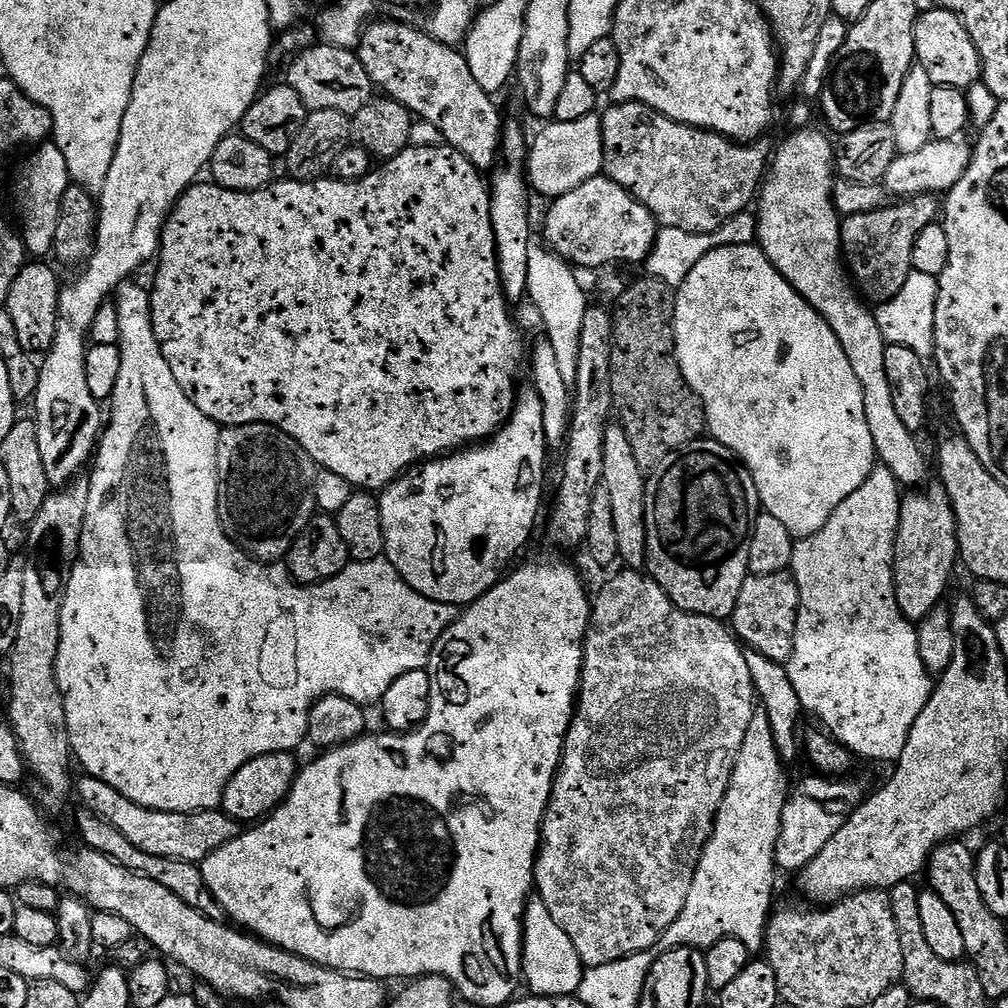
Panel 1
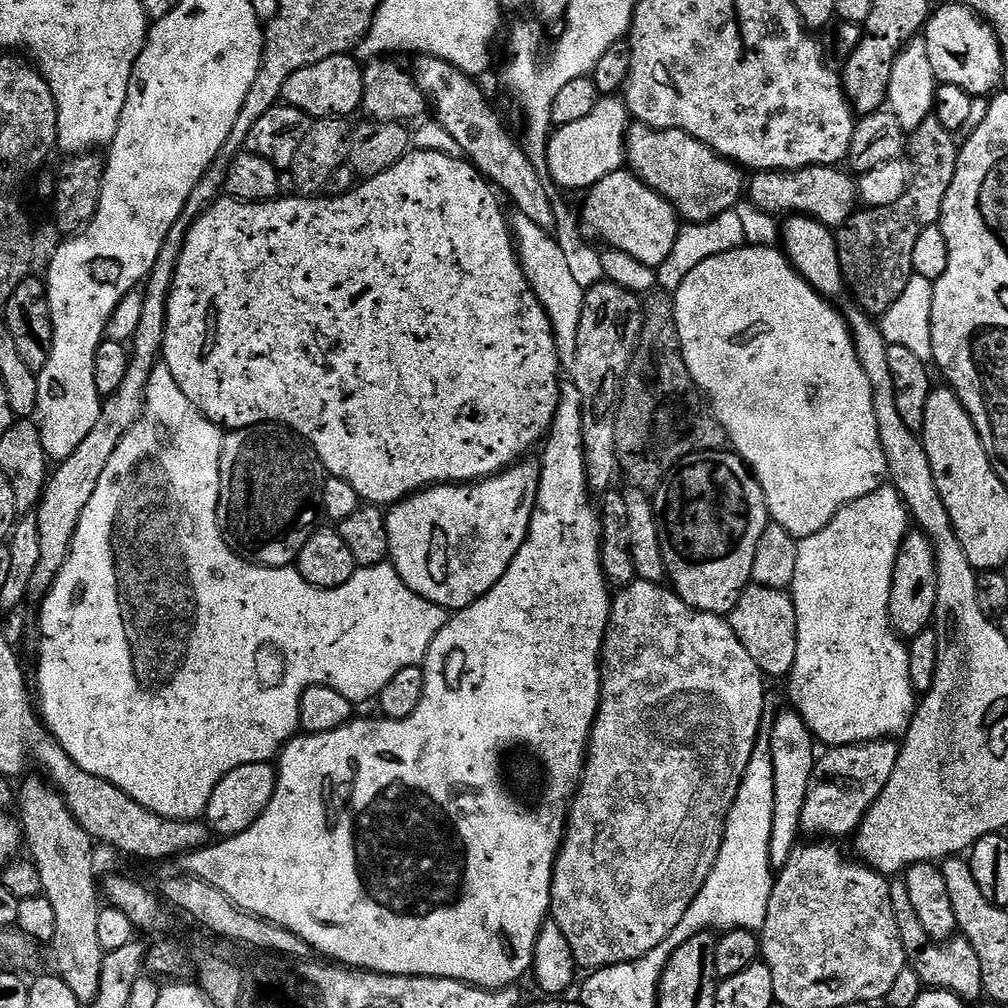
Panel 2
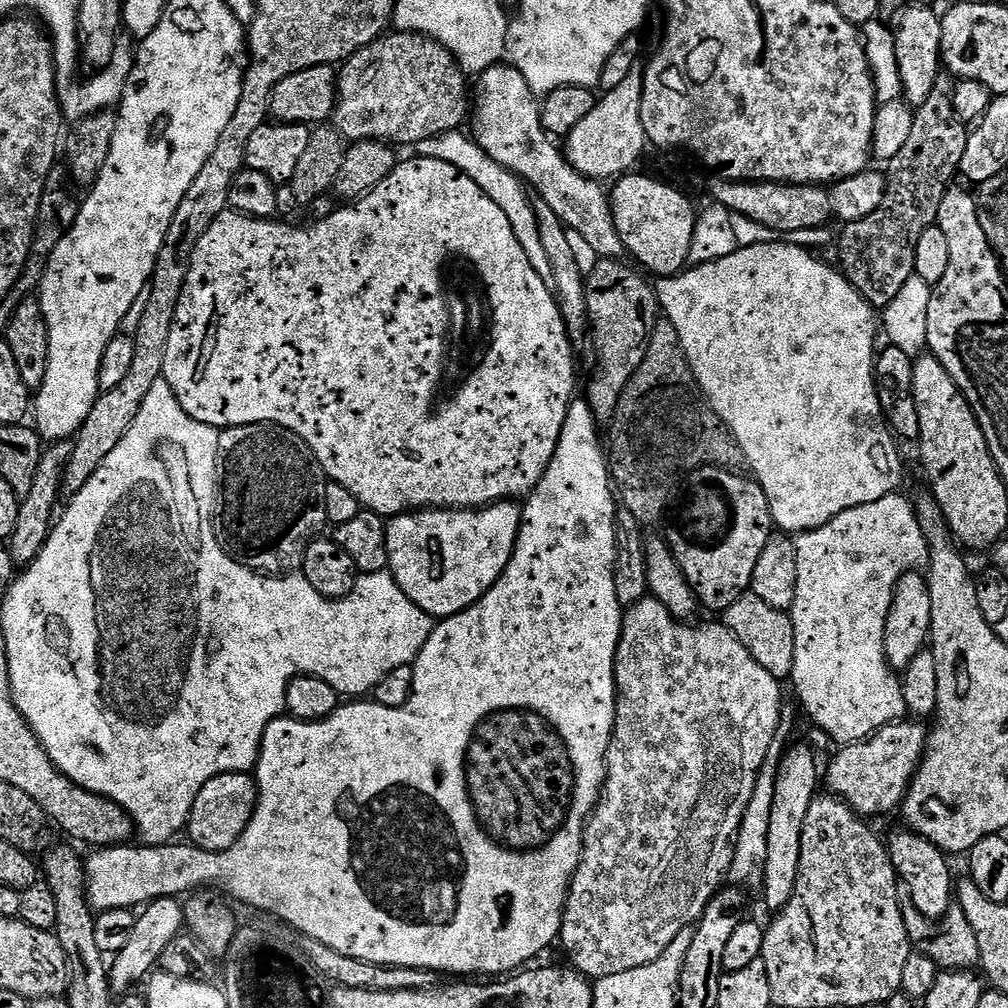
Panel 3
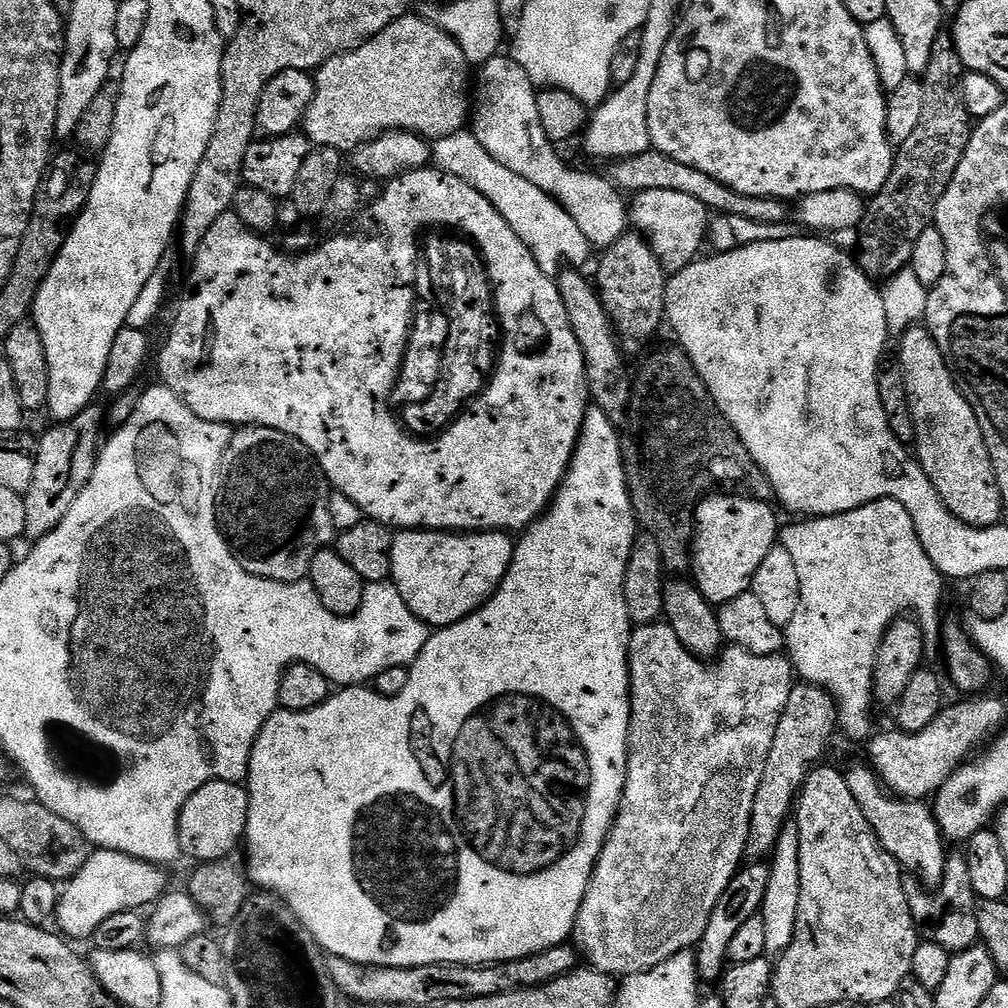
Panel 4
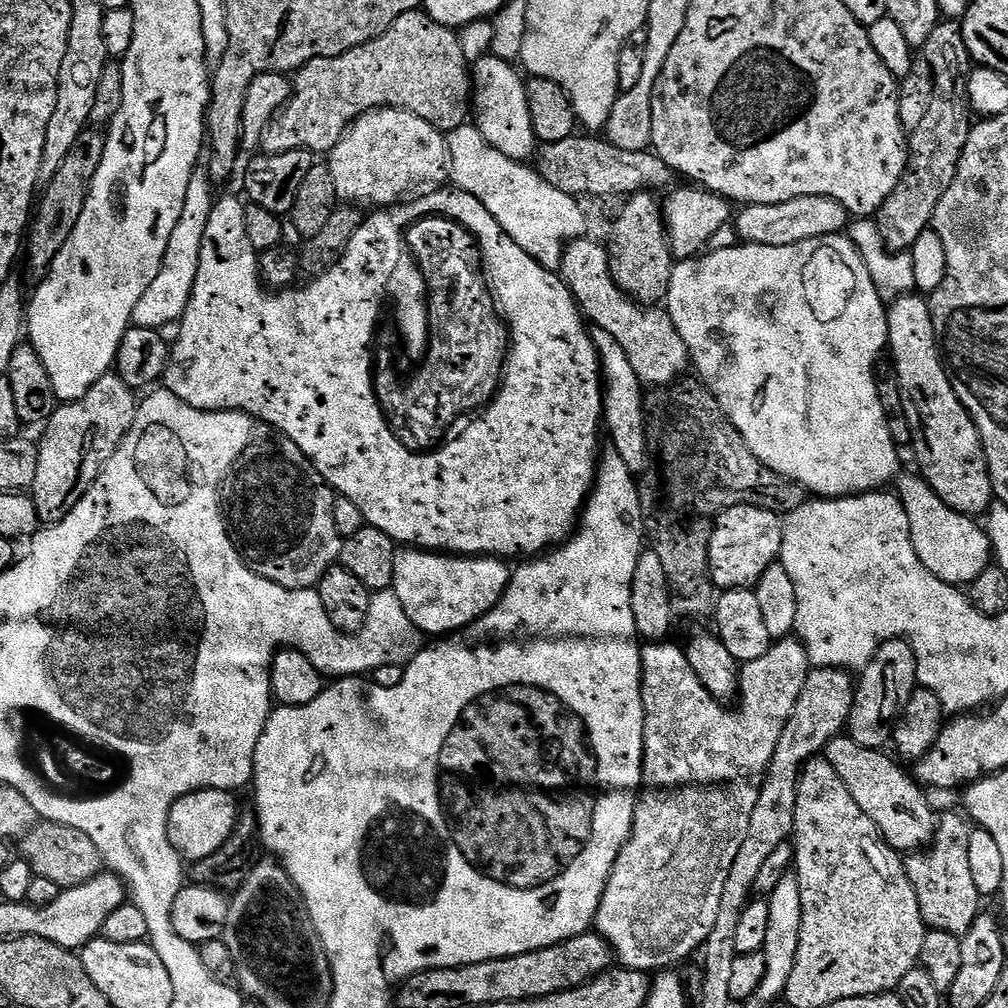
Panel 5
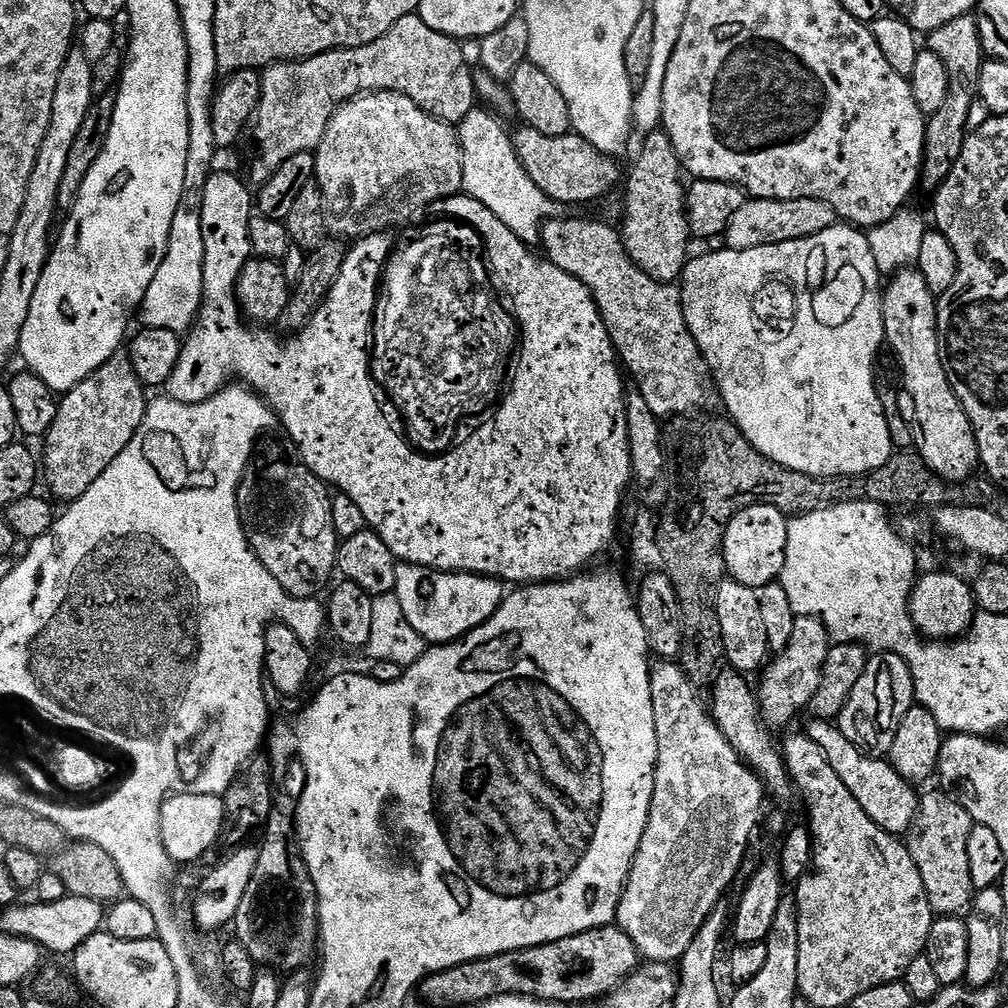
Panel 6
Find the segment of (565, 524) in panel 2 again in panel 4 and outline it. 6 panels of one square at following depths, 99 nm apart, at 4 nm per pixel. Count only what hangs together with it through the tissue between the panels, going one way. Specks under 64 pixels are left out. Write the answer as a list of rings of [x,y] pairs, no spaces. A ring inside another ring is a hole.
[[[589,406],[589,407],[588,407],[588,409],[587,409],[587,410],[586,410],[586,414],[585,414],[585,415],[584,415],[584,421],[583,421],[583,422],[582,422],[582,430],[581,430],[581,431],[580,431],[580,440],[579,440],[579,442],[577,442],[577,444],[576,444],[576,453],[574,453],[574,454],[573,454],[573,455],[572,455],[572,461],[571,461],[571,462],[570,462],[570,466],[569,466],[569,467],[568,467],[568,472],[567,472],[567,474],[565,474],[565,476],[564,476],[564,480],[563,480],[563,481],[562,481],[562,482],[561,482],[561,484],[560,484],[560,488],[559,488],[559,490],[557,490],[557,491],[556,491],[556,496],[555,496],[555,497],[554,497],[554,498],[553,498],[553,499],[552,499],[552,502],[551,502],[551,504],[549,504],[549,505],[548,505],[548,511],[547,511],[547,512],[545,512],[545,513],[544,513],[544,515],[543,515],[543,516],[541,516],[541,517],[540,517],[540,519],[539,519],[539,520],[536,520],[536,521],[534,521],[534,523],[532,523],[532,525],[531,525],[531,526],[530,526],[530,527],[528,527],[528,528],[525,528],[525,529],[523,529],[523,532],[522,532],[522,535],[521,535],[521,536],[520,536],[520,537],[519,537],[519,539],[520,539],[520,538],[521,538],[521,540],[519,540],[519,539],[517,539],[517,540],[516,540],[516,541],[515,541],[515,546],[516,546],[516,549],[515,549],[515,550],[514,550],[514,558],[513,558],[513,559],[512,559],[512,561],[511,561],[511,562],[510,562],[510,570],[506,570],[506,578],[502,578],[502,582],[501,582],[501,583],[500,583],[500,588],[499,588],[499,589],[498,589],[498,591],[496,591],[496,592],[495,592],[495,594],[493,594],[493,596],[491,596],[491,597],[490,597],[490,599],[489,599],[489,600],[488,600],[488,601],[486,601],[486,602],[485,602],[485,604],[483,604],[483,605],[482,605],[482,606],[481,606],[481,608],[480,608],[480,611],[478,611],[478,612],[475,612],[475,613],[474,613],[474,614],[470,614],[470,615],[469,615],[469,616],[467,616],[467,617],[466,617],[466,618],[462,618],[462,619],[461,619],[461,620],[459,620],[459,621],[458,621],[458,622],[454,622],[454,623],[453,623],[453,624],[451,624],[451,625],[450,625],[450,626],[446,626],[446,627],[445,627],[445,628],[442,628],[442,629],[439,629],[439,630],[436,630],[436,631],[433,631],[433,632],[432,632],[432,633],[431,633],[431,635],[429,635],[429,637],[428,637],[428,641],[427,641],[427,642],[426,642],[426,646],[422,646],[422,654],[418,654],[418,658],[417,658],[417,659],[416,659],[416,660],[414,660],[414,661],[412,661],[412,663],[411,663],[411,665],[410,665],[410,667],[409,667],[409,668],[408,668],[408,681],[407,681],[407,682],[406,682],[406,690],[402,690],[402,694],[398,694],[398,695],[397,695],[397,696],[380,696],[380,695],[378,695],[378,693],[377,693],[377,692],[375,692],[375,691],[374,691],[374,690],[373,690],[373,689],[372,689],[372,688],[371,688],[371,687],[368,687],[368,686],[348,686],[348,687],[345,687],[345,688],[344,688],[344,689],[343,689],[343,690],[336,690],[336,691],[333,691],[333,692],[332,692],[332,693],[331,693],[331,695],[329,695],[329,697],[328,697],[328,699],[327,699],[327,700],[324,700],[324,701],[322,701],[322,702],[321,702],[321,704],[319,704],[319,705],[318,705],[318,706],[314,706],[314,710],[306,710],[306,711],[305,711],[305,712],[286,712],[286,711],[283,711],[283,710],[277,710],[277,711],[275,711],[275,712],[273,712],[273,713],[272,713],[272,717],[270,717],[270,718],[269,718],[269,719],[268,719],[268,721],[267,721],[267,722],[265,722],[265,723],[264,723],[264,725],[263,725],[263,726],[262,726],[262,730],[261,730],[261,731],[260,731],[260,733],[259,733],[259,734],[258,734],[258,738],[257,738],[257,739],[256,739],[256,741],[255,741],[255,742],[254,742],[254,746],[253,746],[253,747],[252,747],[252,753],[251,753],[251,754],[250,754],[250,766],[249,766],[249,767],[248,767],[248,779],[247,779],[247,781],[246,781],[246,787],[247,787],[247,790],[248,790],[248,831],[247,831],[247,833],[246,833],[246,848],[247,848],[247,844],[248,844],[248,852],[247,852],[247,851],[246,851],[246,867],[247,867],[247,870],[248,870],[248,879],[249,879],[249,881],[251,881],[251,883],[252,883],[252,884],[253,884],[253,885],[255,885],[255,887],[256,887],[256,884],[257,884],[257,886],[258,886],[258,887],[260,887],[260,888],[257,888],[257,889],[260,889],[260,890],[267,890],[267,891],[268,891],[268,892],[269,892],[269,893],[272,893],[272,894],[275,894],[275,895],[277,895],[277,896],[279,896],[279,897],[280,897],[280,899],[281,899],[281,900],[283,900],[283,901],[284,901],[284,903],[286,903],[286,904],[288,904],[288,905],[289,905],[289,906],[290,906],[290,910],[291,910],[291,911],[292,911],[292,913],[294,913],[294,915],[295,915],[295,916],[297,916],[297,917],[298,917],[298,918],[299,918],[299,919],[300,919],[300,921],[301,921],[301,922],[302,922],[302,926],[306,926],[306,930],[307,930],[307,931],[308,931],[308,932],[309,932],[309,934],[311,934],[311,936],[313,936],[313,938],[314,938],[314,939],[316,939],[316,943],[317,943],[317,944],[319,944],[319,945],[320,945],[320,947],[321,947],[321,949],[323,949],[323,951],[324,951],[324,952],[325,952],[325,953],[327,953],[327,955],[328,955],[328,956],[337,956],[337,957],[338,957],[338,958],[348,958],[348,959],[349,959],[349,960],[350,960],[350,962],[356,962],[356,963],[358,963],[358,964],[369,964],[369,965],[370,965],[370,966],[398,966],[398,967],[399,967],[399,968],[409,968],[409,967],[410,967],[410,966],[430,966],[430,965],[431,965],[431,964],[501,964],[501,963],[502,963],[502,962],[506,962],[506,961],[507,961],[507,960],[517,960],[517,959],[518,959],[518,958],[526,958],[526,957],[527,957],[527,956],[533,956],[533,955],[534,955],[534,954],[538,954],[538,953],[539,953],[539,952],[541,952],[541,951],[542,951],[542,950],[546,950],[546,949],[547,949],[547,948],[553,948],[553,947],[554,947],[554,946],[558,946],[558,945],[559,945],[559,944],[562,944],[562,943],[565,943],[565,941],[567,941],[567,940],[568,940],[568,939],[569,939],[569,937],[571,937],[571,935],[572,935],[572,931],[573,931],[573,930],[574,930],[574,922],[575,922],[575,921],[576,921],[576,919],[577,919],[577,918],[578,918],[578,910],[579,910],[579,909],[580,909],[580,907],[581,907],[581,906],[582,906],[582,898],[586,898],[586,890],[587,890],[587,889],[588,889],[588,887],[589,887],[589,886],[590,886],[590,878],[591,878],[591,877],[592,877],[592,875],[593,875],[593,874],[594,874],[594,866],[595,866],[595,865],[596,865],[596,863],[597,863],[597,862],[598,862],[598,858],[599,858],[599,857],[600,857],[600,855],[601,855],[601,854],[602,854],[602,846],[603,846],[603,845],[604,845],[604,843],[605,843],[605,842],[606,842],[606,838],[607,838],[607,837],[608,837],[608,835],[609,835],[609,834],[610,834],[610,830],[611,830],[611,829],[612,829],[612,823],[614,823],[614,821],[615,821],[615,820],[616,820],[616,811],[617,811],[617,810],[619,810],[619,808],[620,808],[620,799],[621,799],[621,798],[622,798],[622,790],[623,790],[623,789],[624,789],[624,787],[625,787],[625,786],[626,786],[626,770],[627,770],[627,769],[628,769],[628,735],[629,735],[629,734],[630,734],[630,686],[629,686],[629,685],[628,685],[628,643],[629,643],[629,642],[630,642],[630,638],[631,638],[631,637],[632,637],[632,629],[633,629],[633,627],[634,627],[634,625],[633,625],[633,623],[632,623],[632,619],[631,619],[631,618],[630,618],[630,614],[629,614],[629,613],[628,613],[628,611],[627,611],[627,610],[626,610],[626,594],[625,594],[625,593],[624,593],[624,583],[625,583],[625,582],[626,582],[626,566],[627,566],[627,565],[628,565],[628,563],[629,563],[629,562],[630,562],[630,550],[631,550],[631,549],[632,549],[632,547],[633,547],[633,546],[634,546],[634,542],[635,542],[635,541],[636,541],[636,537],[637,537],[637,535],[638,535],[638,521],[637,521],[637,519],[636,519],[636,512],[635,512],[635,510],[633,510],[633,509],[632,509],[632,499],[631,499],[631,498],[630,498],[630,494],[629,494],[629,493],[628,493],[628,479],[627,479],[627,478],[626,478],[626,470],[625,470],[625,469],[624,469],[624,449],[623,449],[623,447],[622,447],[622,436],[621,436],[621,433],[620,433],[620,432],[619,432],[619,431],[618,431],[618,428],[617,428],[617,425],[615,425],[615,424],[612,424],[612,423],[611,423],[611,422],[610,422],[610,418],[606,418],[606,414],[605,414],[605,413],[604,413],[604,412],[603,412],[603,410],[602,410],[602,409],[601,409],[601,408],[597,408],[597,407],[595,407],[595,406]],[[105,848],[93,851],[82,870],[78,870],[78,874],[74,874],[63,885],[55,927],[73,941],[87,941],[96,933],[98,926],[106,922],[106,918],[123,912],[144,910],[155,904],[169,887],[168,876],[164,872],[167,871],[161,865],[152,864],[149,860],[139,860]]]

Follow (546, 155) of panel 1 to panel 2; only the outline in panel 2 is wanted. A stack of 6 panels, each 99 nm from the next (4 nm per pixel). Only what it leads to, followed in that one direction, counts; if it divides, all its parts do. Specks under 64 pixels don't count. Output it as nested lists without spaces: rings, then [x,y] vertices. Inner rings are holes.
[[[619,95],[606,96],[597,102],[594,110],[579,122],[561,124],[549,135],[546,141],[548,152],[548,172],[553,185],[561,184],[561,189],[593,188],[606,174],[621,171],[626,164],[624,139],[628,136],[630,117],[628,107]]]

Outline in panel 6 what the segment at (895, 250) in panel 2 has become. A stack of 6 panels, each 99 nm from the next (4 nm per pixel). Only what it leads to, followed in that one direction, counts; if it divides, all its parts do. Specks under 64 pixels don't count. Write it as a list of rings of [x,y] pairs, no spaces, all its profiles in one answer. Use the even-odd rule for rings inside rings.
[[[972,14],[954,18],[954,22],[946,22],[946,26],[938,26],[938,30],[927,33],[926,40],[927,51],[942,58],[942,66],[946,66],[948,75],[946,102],[942,102],[938,114],[927,117],[924,129],[924,164],[920,168],[920,184],[935,190],[943,186],[950,170],[954,170],[954,162],[958,162],[958,154],[962,154],[970,106],[974,103],[974,85],[986,53],[978,34],[976,17]]]

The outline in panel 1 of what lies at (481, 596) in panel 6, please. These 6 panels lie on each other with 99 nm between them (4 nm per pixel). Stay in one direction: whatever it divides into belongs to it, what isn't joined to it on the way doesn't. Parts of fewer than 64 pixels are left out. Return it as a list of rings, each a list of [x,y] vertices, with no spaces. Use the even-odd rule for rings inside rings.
[[[535,387],[521,391],[516,397],[516,406],[512,409],[512,418],[496,433],[495,436],[463,450],[451,454],[437,456],[413,467],[407,474],[399,477],[379,493],[380,513],[382,514],[382,530],[384,531],[384,556],[402,574],[402,578],[418,594],[430,598],[434,602],[446,602],[457,606],[467,606],[474,603],[479,596],[484,596],[491,588],[499,584],[502,577],[509,571],[512,559],[523,550],[536,528],[536,519],[540,516],[540,503],[544,500],[544,467],[548,464],[550,449],[546,430],[542,424],[542,398]]]

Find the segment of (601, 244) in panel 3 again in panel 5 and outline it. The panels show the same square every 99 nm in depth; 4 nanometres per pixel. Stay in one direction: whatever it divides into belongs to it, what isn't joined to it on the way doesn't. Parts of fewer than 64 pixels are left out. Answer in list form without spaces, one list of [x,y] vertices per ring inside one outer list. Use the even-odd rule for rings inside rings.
[[[494,54],[477,60],[472,68],[474,123],[479,132],[496,150],[515,160],[529,161],[538,150],[538,141],[530,121],[526,99],[527,83],[509,61]],[[522,77],[522,78],[521,78]],[[476,116],[476,117],[475,117]],[[532,155],[532,157],[530,157]]]

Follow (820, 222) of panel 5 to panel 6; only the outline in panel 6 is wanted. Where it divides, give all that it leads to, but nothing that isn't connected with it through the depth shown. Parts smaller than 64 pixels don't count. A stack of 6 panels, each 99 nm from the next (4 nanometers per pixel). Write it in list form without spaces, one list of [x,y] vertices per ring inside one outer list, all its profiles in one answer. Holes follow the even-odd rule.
[[[814,198],[793,200],[745,199],[742,210],[730,218],[722,237],[723,243],[734,250],[754,250],[754,246],[774,246],[778,242],[794,242],[798,238],[810,238],[822,234],[822,230],[837,223],[836,211],[826,202]]]

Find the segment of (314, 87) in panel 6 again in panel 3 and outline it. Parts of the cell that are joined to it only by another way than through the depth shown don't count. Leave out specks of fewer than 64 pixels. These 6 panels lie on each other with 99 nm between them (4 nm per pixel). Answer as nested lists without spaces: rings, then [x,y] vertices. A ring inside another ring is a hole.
[[[389,31],[344,61],[338,72],[334,126],[345,141],[382,140],[393,146],[415,146],[426,138],[457,131],[470,116],[470,90],[459,62],[450,50],[417,32]]]

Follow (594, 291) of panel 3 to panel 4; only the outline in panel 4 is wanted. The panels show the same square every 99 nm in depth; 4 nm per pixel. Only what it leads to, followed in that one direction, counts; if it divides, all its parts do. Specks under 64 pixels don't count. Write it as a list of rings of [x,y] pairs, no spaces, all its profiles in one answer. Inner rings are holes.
[[[628,230],[624,236],[618,238],[609,248],[603,249],[600,265],[596,268],[594,285],[600,294],[600,301],[606,310],[606,314],[612,319],[612,323],[618,333],[619,339],[625,345],[644,344],[660,328],[660,323],[665,323],[666,290],[670,283],[663,266],[658,262],[654,250],[644,240],[643,236],[635,230]]]

